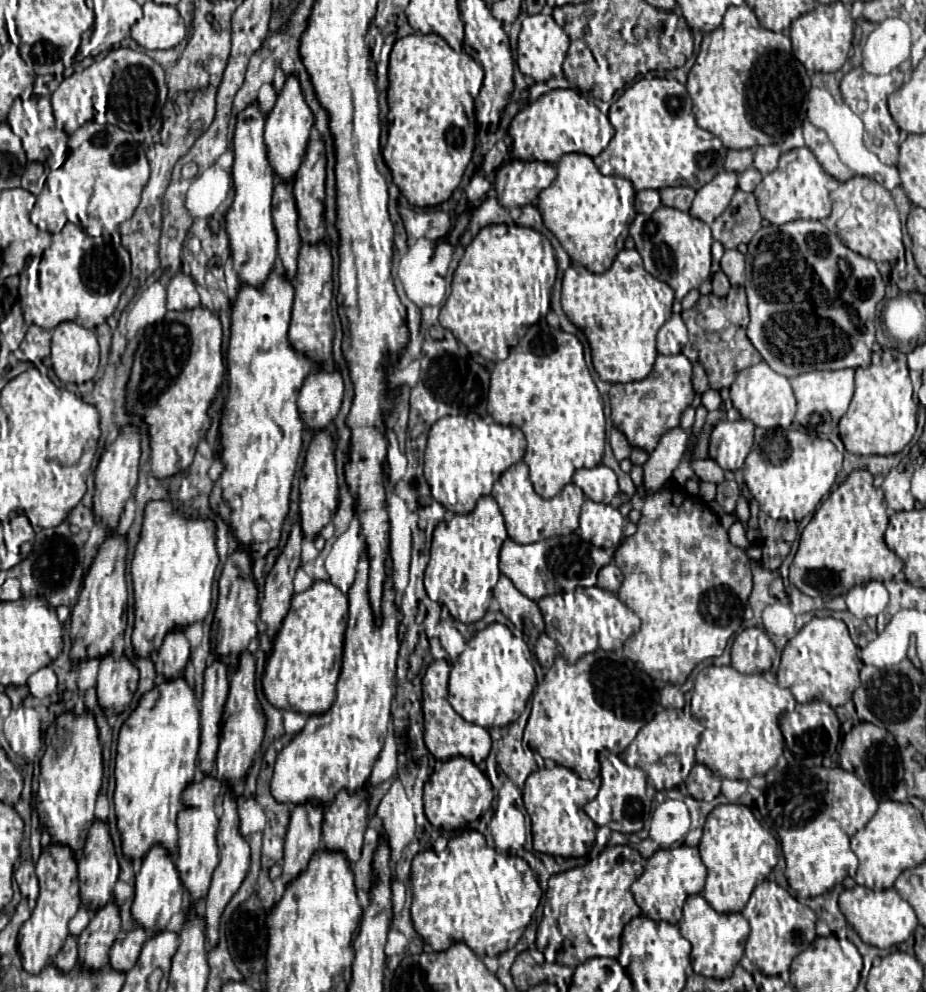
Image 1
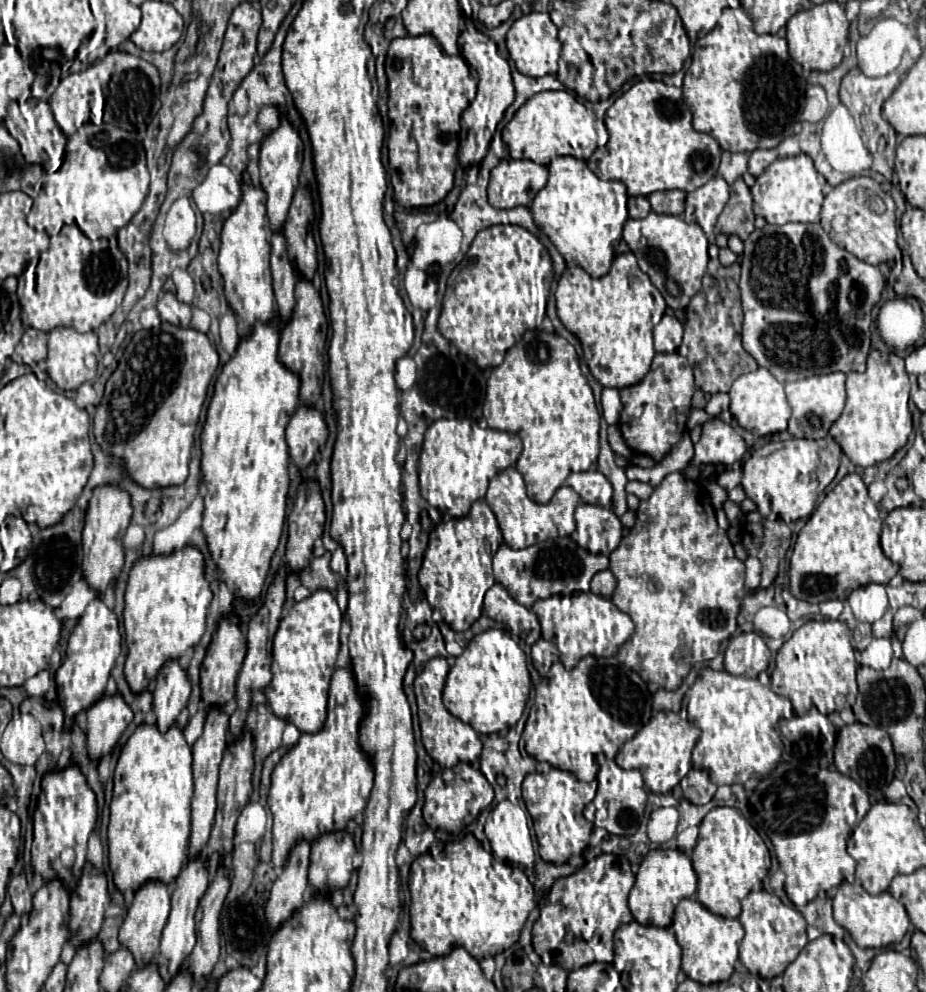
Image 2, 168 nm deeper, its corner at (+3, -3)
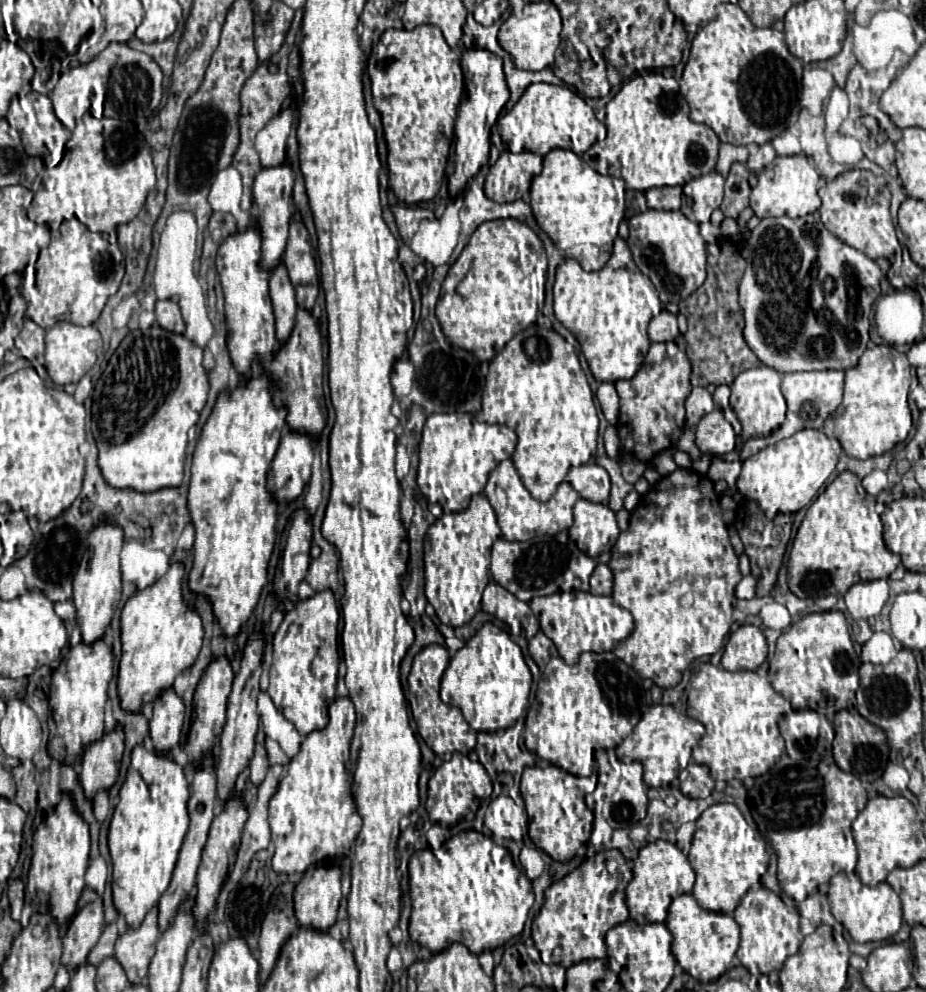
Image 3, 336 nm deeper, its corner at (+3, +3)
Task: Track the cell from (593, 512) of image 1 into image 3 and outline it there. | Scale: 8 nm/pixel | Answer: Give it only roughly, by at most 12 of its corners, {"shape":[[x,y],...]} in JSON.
{"shape":[[578,499],[570,539],[598,557],[620,535],[616,513]]}

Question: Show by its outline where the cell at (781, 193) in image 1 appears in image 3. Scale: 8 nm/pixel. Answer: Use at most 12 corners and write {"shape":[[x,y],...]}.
{"shape":[[806,155],[776,157],[758,173],[760,219],[820,209],[820,175]]}

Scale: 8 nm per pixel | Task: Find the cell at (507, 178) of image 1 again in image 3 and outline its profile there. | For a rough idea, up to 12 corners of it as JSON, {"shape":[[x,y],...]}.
{"shape":[[502,151],[486,175],[496,203],[526,199],[542,157]]}

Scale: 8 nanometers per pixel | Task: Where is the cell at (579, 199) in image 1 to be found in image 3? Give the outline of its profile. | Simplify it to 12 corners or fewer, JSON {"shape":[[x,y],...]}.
{"shape":[[566,149],[544,157],[530,205],[584,271],[624,219],[625,182]]}

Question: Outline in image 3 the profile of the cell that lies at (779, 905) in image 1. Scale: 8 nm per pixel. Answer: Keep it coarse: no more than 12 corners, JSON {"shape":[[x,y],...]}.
{"shape":[[766,887],[736,907],[736,957],[752,975],[782,969],[804,939],[800,913]]}

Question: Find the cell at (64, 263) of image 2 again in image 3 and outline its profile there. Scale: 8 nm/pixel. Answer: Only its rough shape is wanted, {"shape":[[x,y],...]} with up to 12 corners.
{"shape":[[64,221],[22,273],[44,329],[92,325],[124,277],[116,239]]}

